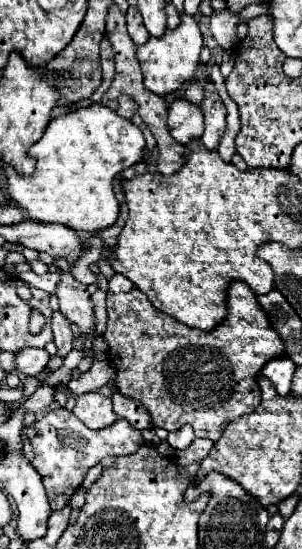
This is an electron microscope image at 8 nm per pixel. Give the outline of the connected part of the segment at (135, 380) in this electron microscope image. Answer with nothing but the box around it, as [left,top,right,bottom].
[104,280,284,440]

